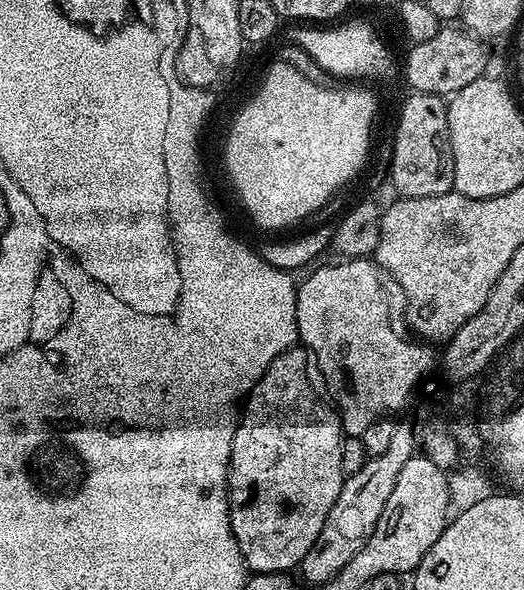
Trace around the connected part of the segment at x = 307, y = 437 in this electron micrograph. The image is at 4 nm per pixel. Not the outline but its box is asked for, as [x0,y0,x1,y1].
[229,346,346,574]

